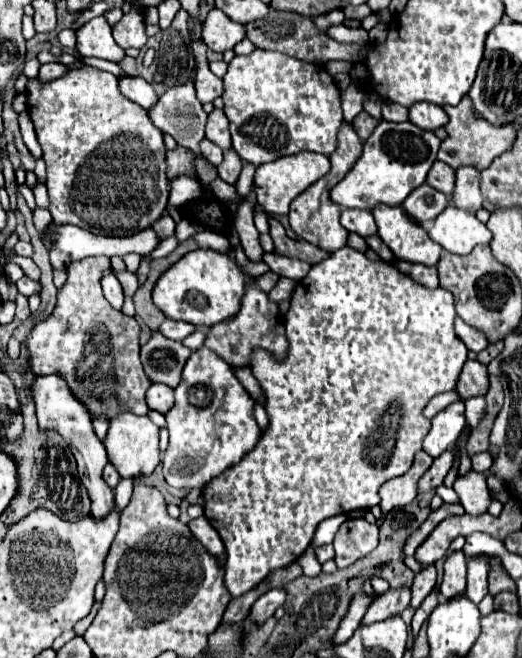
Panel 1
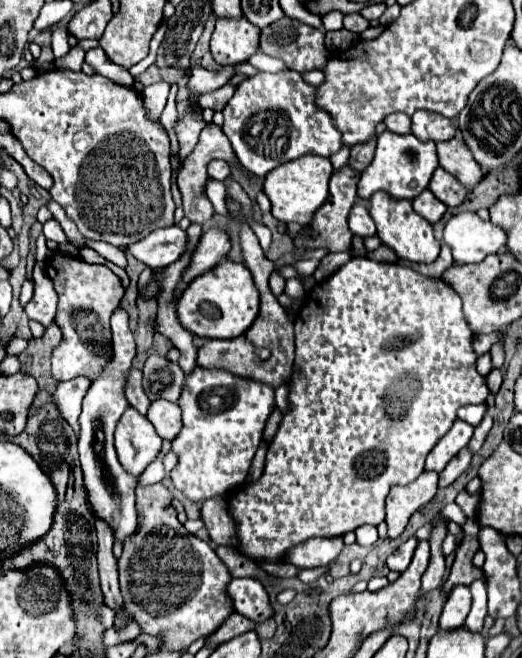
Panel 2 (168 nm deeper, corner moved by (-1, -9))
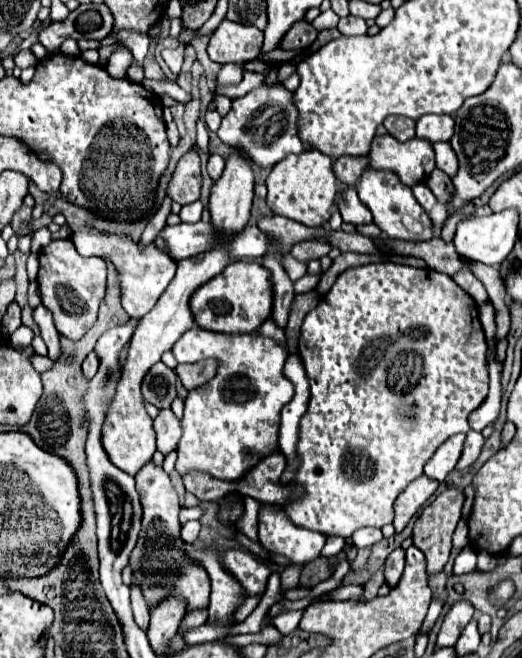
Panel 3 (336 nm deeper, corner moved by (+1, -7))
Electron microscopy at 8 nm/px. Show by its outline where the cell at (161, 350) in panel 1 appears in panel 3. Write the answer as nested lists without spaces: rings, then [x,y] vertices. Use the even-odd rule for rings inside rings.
[[[164,363],[154,365],[142,383],[142,393],[146,403],[158,409],[168,409],[176,397],[176,375]]]

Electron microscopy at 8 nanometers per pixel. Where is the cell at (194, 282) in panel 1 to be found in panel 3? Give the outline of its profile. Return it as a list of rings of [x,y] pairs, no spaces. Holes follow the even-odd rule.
[[[234,261],[192,295],[190,307],[194,321],[202,329],[218,333],[254,333],[272,315],[270,271],[256,261]]]

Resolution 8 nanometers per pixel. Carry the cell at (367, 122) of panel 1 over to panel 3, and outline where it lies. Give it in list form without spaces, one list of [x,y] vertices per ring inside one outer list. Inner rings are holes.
[[[340,157],[334,161],[334,175],[338,181],[354,187],[368,165],[366,157]]]

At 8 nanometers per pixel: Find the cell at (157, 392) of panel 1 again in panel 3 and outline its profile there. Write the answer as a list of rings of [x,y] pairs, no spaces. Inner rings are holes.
[[[160,409],[160,415],[154,419],[154,429],[156,429],[156,449],[162,455],[168,455],[172,451],[176,451],[182,429],[180,429],[180,421],[174,417],[174,413],[170,409]]]

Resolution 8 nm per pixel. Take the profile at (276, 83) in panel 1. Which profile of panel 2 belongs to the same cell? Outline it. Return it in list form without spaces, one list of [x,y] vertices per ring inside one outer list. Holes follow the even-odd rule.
[[[298,71],[256,73],[238,83],[234,97],[222,109],[224,133],[238,161],[254,175],[264,177],[274,167],[304,155],[332,157],[342,149],[340,131],[326,111],[316,107],[318,87],[308,85]]]

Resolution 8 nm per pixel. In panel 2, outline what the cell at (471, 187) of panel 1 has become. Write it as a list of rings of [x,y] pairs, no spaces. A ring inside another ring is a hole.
[[[460,137],[438,143],[438,157],[440,165],[468,189],[476,187],[484,179],[482,167],[476,163],[476,159],[472,159],[472,151],[468,151],[468,145]]]

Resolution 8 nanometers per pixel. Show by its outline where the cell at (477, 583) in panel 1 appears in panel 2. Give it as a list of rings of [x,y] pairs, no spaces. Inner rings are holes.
[[[474,581],[470,585],[470,591],[472,591],[472,609],[470,609],[464,625],[470,631],[482,631],[482,623],[486,617],[486,583]]]

